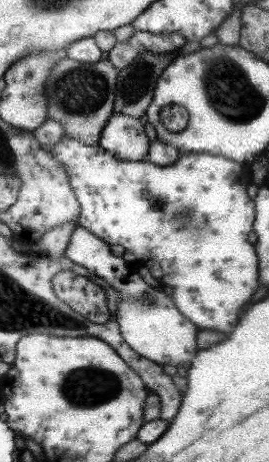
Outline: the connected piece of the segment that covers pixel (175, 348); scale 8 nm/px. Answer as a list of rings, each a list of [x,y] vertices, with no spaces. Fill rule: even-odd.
[[[77,226],[69,238],[69,244],[64,256],[71,259],[75,264],[83,266],[101,276],[107,285],[113,286],[116,293],[120,295],[117,316],[114,316],[123,330],[123,336],[127,344],[141,356],[154,360],[157,364],[171,364],[169,369],[181,372],[191,364],[191,359],[199,352],[198,332],[199,328],[183,316],[172,296],[167,296],[160,287],[155,288],[148,285],[142,278],[139,268],[116,258],[109,248],[109,244],[103,242],[91,231]],[[143,296],[149,296],[151,303],[145,303]],[[173,366],[179,366],[177,370]]]

